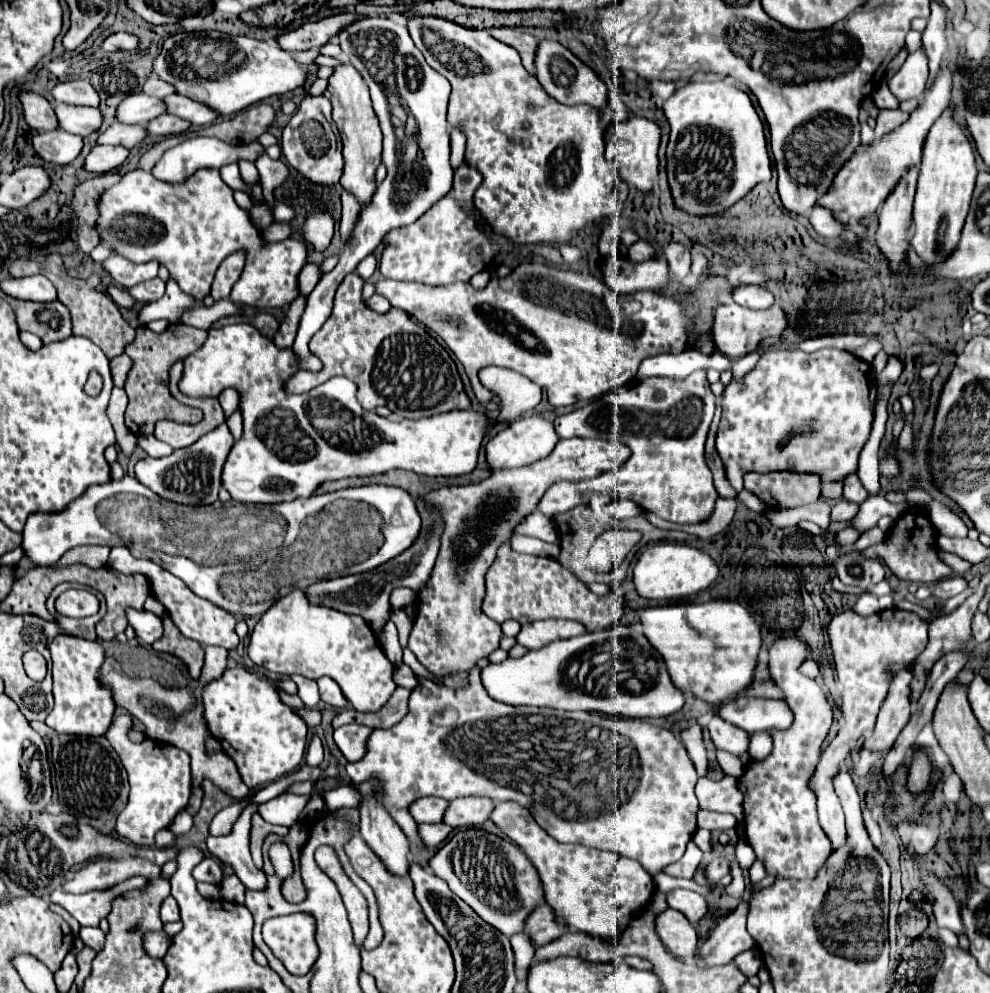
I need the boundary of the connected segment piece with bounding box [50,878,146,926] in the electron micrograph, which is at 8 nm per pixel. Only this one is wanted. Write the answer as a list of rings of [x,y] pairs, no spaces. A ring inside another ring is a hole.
[[[130,878],[122,884],[112,886],[110,890],[94,890],[94,892],[86,892],[86,894],[78,894],[76,898],[71,898],[71,894],[64,893],[61,889],[52,892],[52,902],[60,904],[62,908],[66,908],[82,926],[98,926],[100,918],[104,918],[106,914],[110,914],[111,904],[122,892],[136,890],[136,888],[144,888],[146,878]]]

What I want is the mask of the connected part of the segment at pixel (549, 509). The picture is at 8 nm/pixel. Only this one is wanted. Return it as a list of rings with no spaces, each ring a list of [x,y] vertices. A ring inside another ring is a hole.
[[[556,482],[554,486],[550,486],[546,490],[546,494],[542,496],[538,510],[548,516],[554,518],[560,512],[568,512],[580,504],[586,504],[586,482]]]

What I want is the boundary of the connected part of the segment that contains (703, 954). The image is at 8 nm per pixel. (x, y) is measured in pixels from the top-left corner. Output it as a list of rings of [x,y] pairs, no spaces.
[[[748,900],[740,902],[740,906],[714,928],[696,956],[702,968],[728,964],[736,954],[754,946],[752,936],[746,932],[746,912]]]

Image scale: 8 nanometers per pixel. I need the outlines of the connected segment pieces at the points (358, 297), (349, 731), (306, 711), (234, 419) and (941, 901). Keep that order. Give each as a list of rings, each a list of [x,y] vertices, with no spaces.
[[[352,272],[338,286],[330,318],[310,340],[310,352],[324,362],[324,370],[292,376],[288,392],[308,392],[332,376],[346,376],[356,382],[358,402],[366,410],[386,406],[410,420],[468,410],[470,400],[464,394],[456,364],[448,352],[404,310],[390,308],[390,312],[379,314],[364,306],[362,284],[364,280]]]
[[[350,724],[350,726],[340,726],[334,730],[334,742],[346,756],[346,760],[358,760],[364,756],[364,742],[372,730],[360,724]]]
[[[294,708],[294,712],[306,722],[308,728],[318,728],[321,723],[321,713],[318,710],[310,710],[310,708]]]
[[[238,410],[228,418],[226,424],[228,424],[234,440],[240,440],[240,436],[242,436],[242,418],[240,418],[240,412],[238,412]]]
[[[922,872],[922,882],[932,890],[934,894],[934,916],[938,928],[948,928],[954,934],[964,932],[964,924],[960,918],[960,906],[954,900],[952,892],[942,884],[942,880],[930,872]]]

